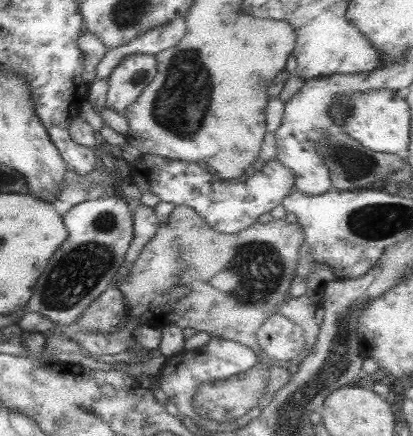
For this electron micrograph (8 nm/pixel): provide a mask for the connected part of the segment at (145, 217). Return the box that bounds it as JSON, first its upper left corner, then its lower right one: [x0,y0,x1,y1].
[122,197,158,272]

